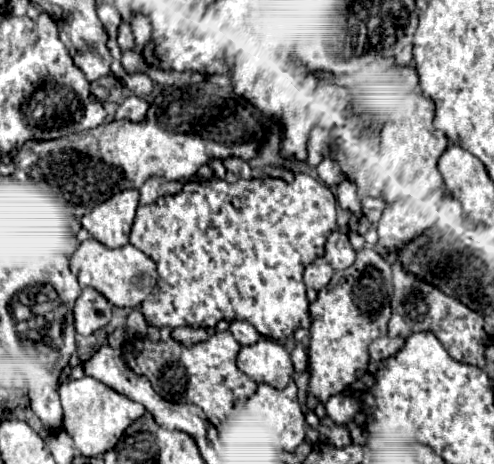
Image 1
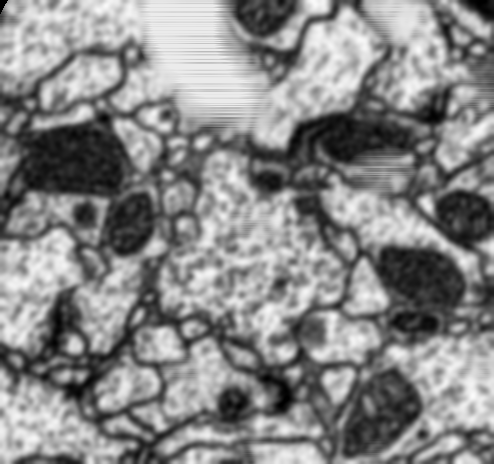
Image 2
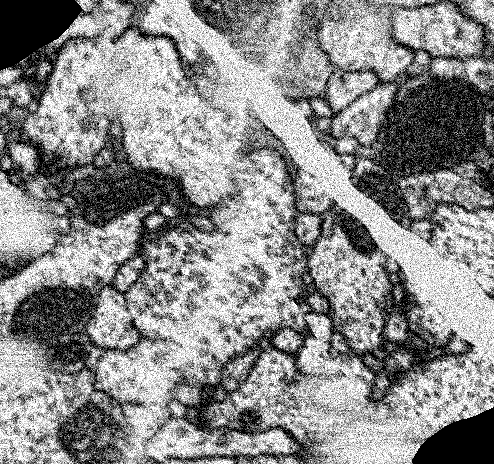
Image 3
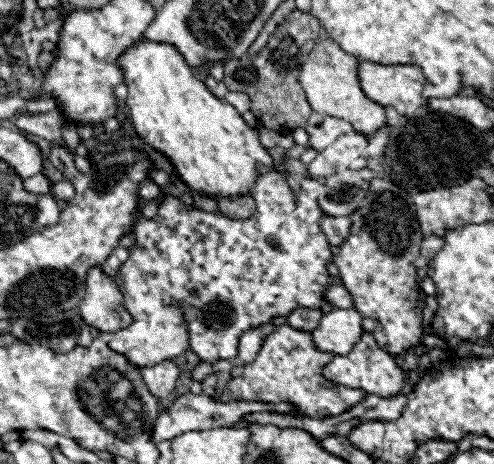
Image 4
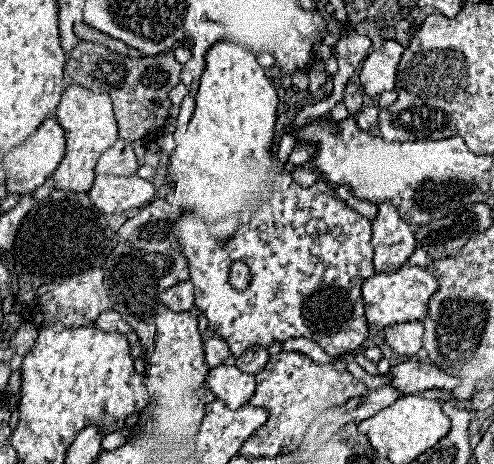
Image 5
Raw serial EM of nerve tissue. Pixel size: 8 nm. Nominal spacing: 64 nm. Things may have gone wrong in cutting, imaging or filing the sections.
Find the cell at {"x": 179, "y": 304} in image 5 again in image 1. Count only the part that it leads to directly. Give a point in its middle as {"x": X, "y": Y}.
{"x": 318, "y": 275}

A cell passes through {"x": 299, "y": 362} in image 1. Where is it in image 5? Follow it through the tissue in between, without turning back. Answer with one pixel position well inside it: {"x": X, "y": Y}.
{"x": 215, "y": 350}

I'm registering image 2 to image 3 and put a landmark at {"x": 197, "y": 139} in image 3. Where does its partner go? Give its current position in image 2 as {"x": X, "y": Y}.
{"x": 281, "y": 118}

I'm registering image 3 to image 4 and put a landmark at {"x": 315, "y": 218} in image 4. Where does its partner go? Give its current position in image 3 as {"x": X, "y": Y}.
{"x": 288, "y": 221}

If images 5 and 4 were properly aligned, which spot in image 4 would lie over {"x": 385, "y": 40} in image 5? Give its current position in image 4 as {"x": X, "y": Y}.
{"x": 8, "y": 130}

